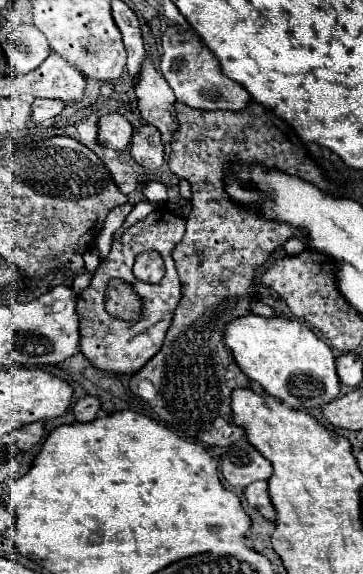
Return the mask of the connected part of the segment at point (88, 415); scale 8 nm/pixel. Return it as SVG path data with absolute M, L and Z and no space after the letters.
M94 396L80 398L74 404L74 408L72 408L72 412L74 412L78 422L92 422L92 420L96 420L96 412L98 410L100 410L100 400L96 400Z

